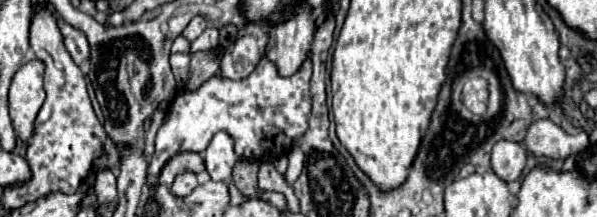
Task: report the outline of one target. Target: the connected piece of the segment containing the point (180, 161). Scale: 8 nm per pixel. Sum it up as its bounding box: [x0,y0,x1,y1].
[159,152,205,186]

